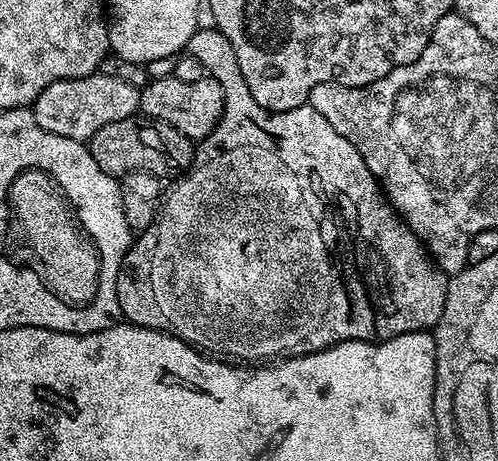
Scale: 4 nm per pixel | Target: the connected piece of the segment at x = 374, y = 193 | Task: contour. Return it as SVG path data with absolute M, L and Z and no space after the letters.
M198 28L189 39L186 51L196 57L207 76L220 85L224 94L221 121L217 123L216 129L199 140L199 143L203 147L226 147L226 155L222 155L222 163L210 163L210 171L206 171L206 163L194 163L196 167L190 166L185 174L179 176L175 180L176 187L171 193L169 190L163 198L157 221L131 242L117 273L117 300L120 301L121 316L138 327L166 331L203 353L225 357L230 361L245 361L250 365L259 361L295 359L346 340L382 342L404 333L436 327L443 315L444 301L447 300L449 278L445 272L439 270L426 247L391 206L378 179L364 164L364 159L357 153L356 147L346 137L337 133L336 129L332 129L328 120L309 103L292 110L264 110L256 97L252 97L252 89L248 89L248 81L245 81L243 73L240 72L231 41L220 33L218 28Z

